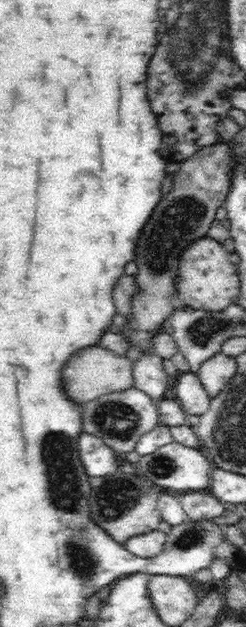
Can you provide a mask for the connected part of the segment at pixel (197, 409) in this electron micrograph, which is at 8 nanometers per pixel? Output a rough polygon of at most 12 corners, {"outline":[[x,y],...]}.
{"outline":[[193,372],[174,378],[177,401],[187,416],[209,409],[211,396]]}

